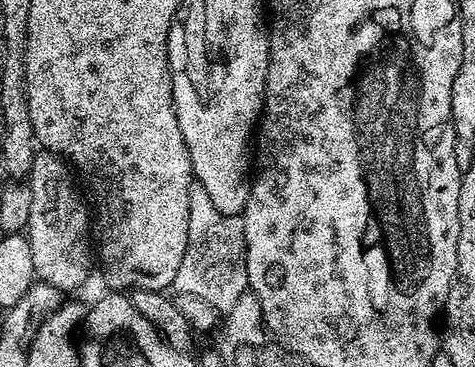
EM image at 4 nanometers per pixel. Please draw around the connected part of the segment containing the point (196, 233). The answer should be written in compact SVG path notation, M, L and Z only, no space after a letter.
M193 182L190 189L186 253L182 257L182 265L178 265L178 277L174 277L172 287L178 289L180 295L194 293L194 297L203 297L222 313L227 313L249 290L243 218L221 213L210 201L206 189L197 182Z

